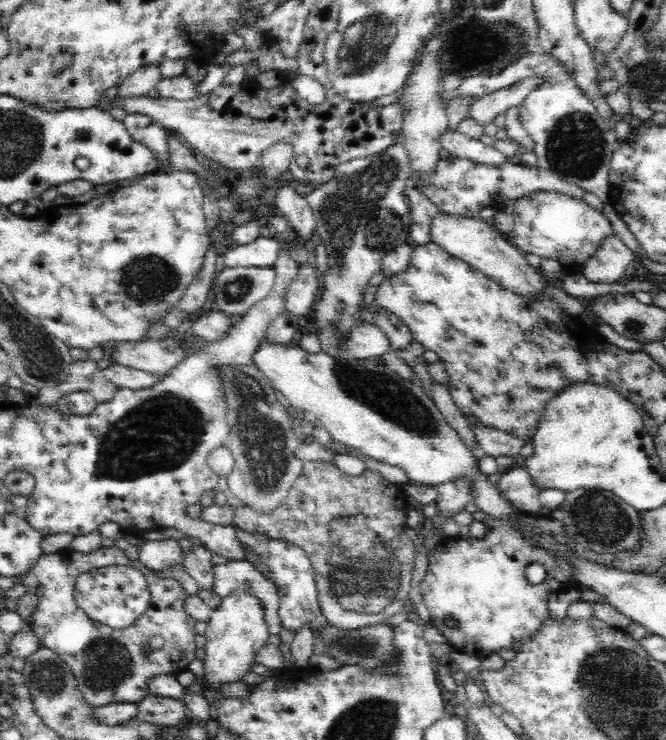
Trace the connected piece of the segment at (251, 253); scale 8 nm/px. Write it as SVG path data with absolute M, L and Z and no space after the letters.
M273 236L260 237L254 242L234 244L228 248L221 260L221 267L273 268L283 247Z

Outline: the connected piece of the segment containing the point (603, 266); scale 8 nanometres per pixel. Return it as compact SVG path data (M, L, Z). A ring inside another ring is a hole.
M618 237L609 238L585 266L583 274L590 282L600 285L618 283L628 273L634 254Z

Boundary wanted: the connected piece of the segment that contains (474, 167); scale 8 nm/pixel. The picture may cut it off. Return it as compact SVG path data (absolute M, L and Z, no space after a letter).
M450 156L440 159L435 175L431 178L431 187L427 190L429 198L442 212L458 217L477 218L478 212L487 206L500 206L507 200L518 200L537 192L557 192L568 197L582 199L585 190L570 184L568 180L558 178L548 171L540 170L537 165L506 163L500 168L479 165L467 158Z

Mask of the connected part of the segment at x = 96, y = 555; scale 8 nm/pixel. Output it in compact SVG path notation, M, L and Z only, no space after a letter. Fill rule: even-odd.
M102 545L90 553L81 553L73 548L52 551L50 554L42 553L34 562L34 566L26 571L26 574L15 576L15 581L26 587L28 593L34 593L39 598L40 608L38 608L36 618L32 623L37 633L40 634L42 646L54 650L56 654L60 655L60 658L65 659L66 664L75 674L77 687L82 693L83 700L92 708L117 704L137 705L144 697L150 696L149 682L156 677L188 678L188 664L192 660L196 660L197 647L194 641L196 640L195 621L184 613L186 590L175 579L157 577L153 570L146 568L139 559L129 559L124 551L118 549L116 545ZM109 566L125 566L134 569L144 576L150 593L145 612L126 628L114 629L91 621L77 607L75 601L74 589L77 576L92 569L108 568Z

